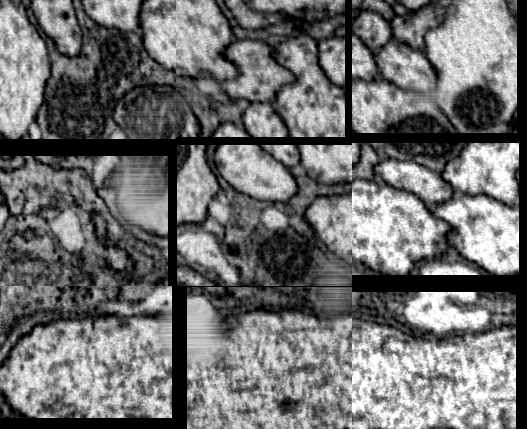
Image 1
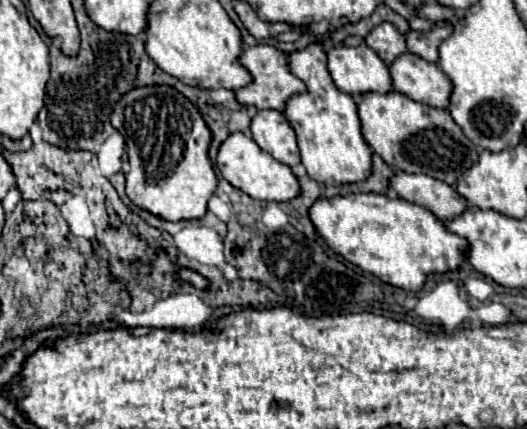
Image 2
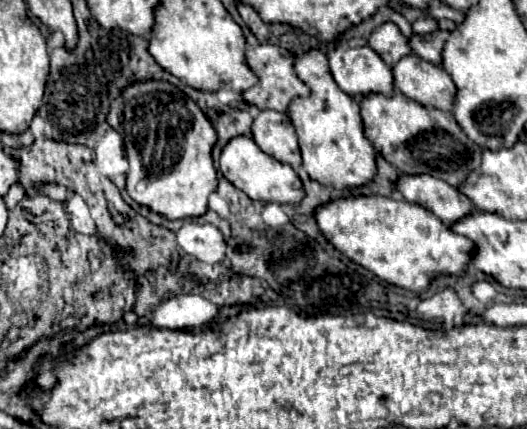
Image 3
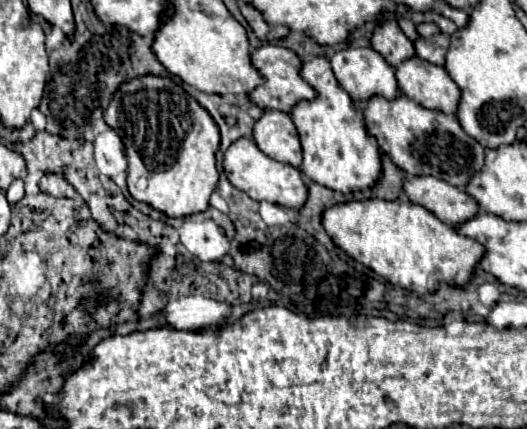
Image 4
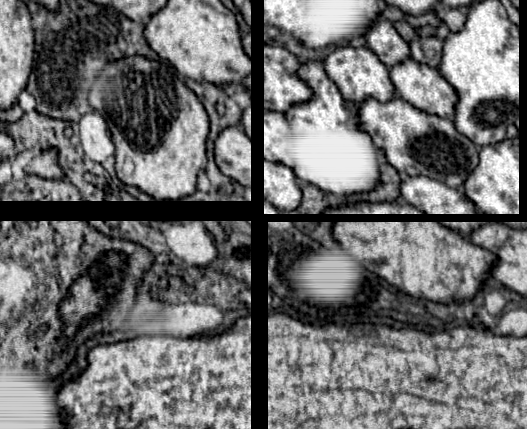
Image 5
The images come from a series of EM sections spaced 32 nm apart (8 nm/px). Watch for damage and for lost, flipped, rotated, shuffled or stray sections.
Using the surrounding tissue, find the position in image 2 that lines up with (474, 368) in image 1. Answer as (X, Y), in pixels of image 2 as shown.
(485, 363)

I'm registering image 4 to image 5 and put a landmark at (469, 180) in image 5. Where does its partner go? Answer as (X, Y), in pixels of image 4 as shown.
(477, 181)

